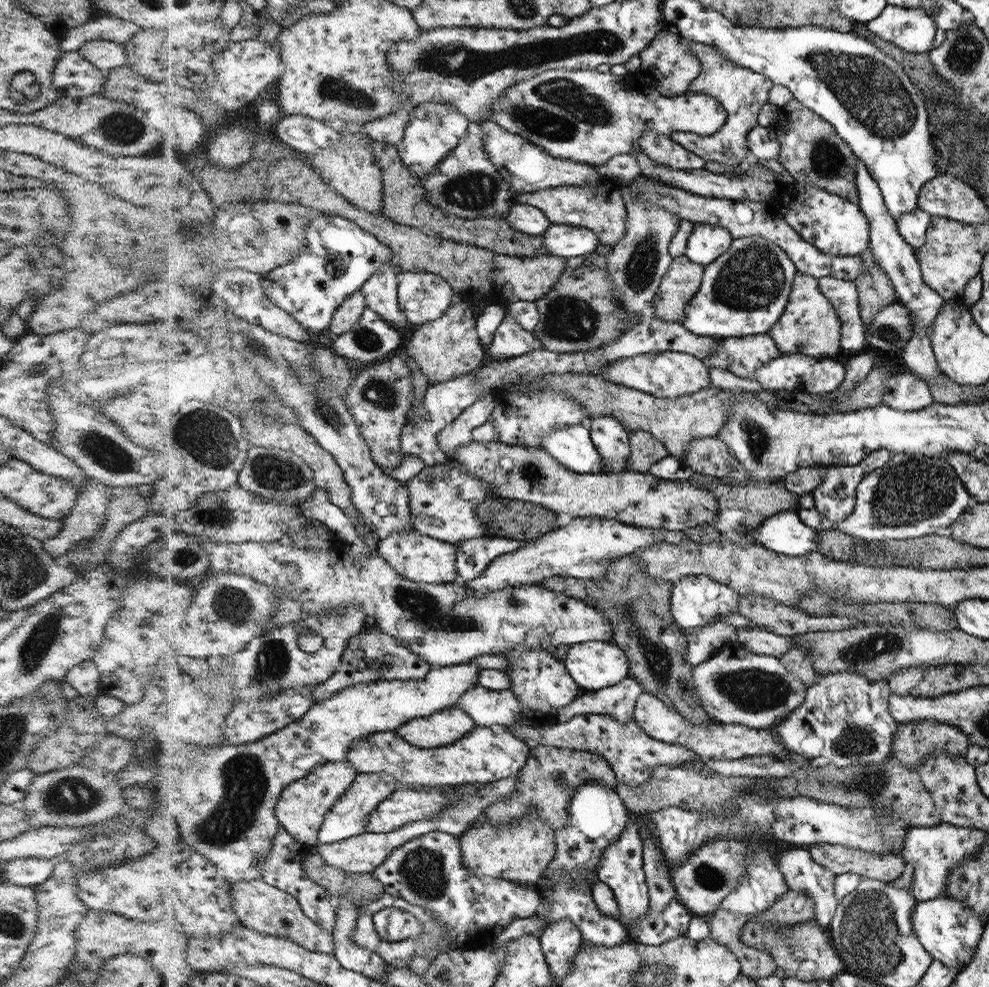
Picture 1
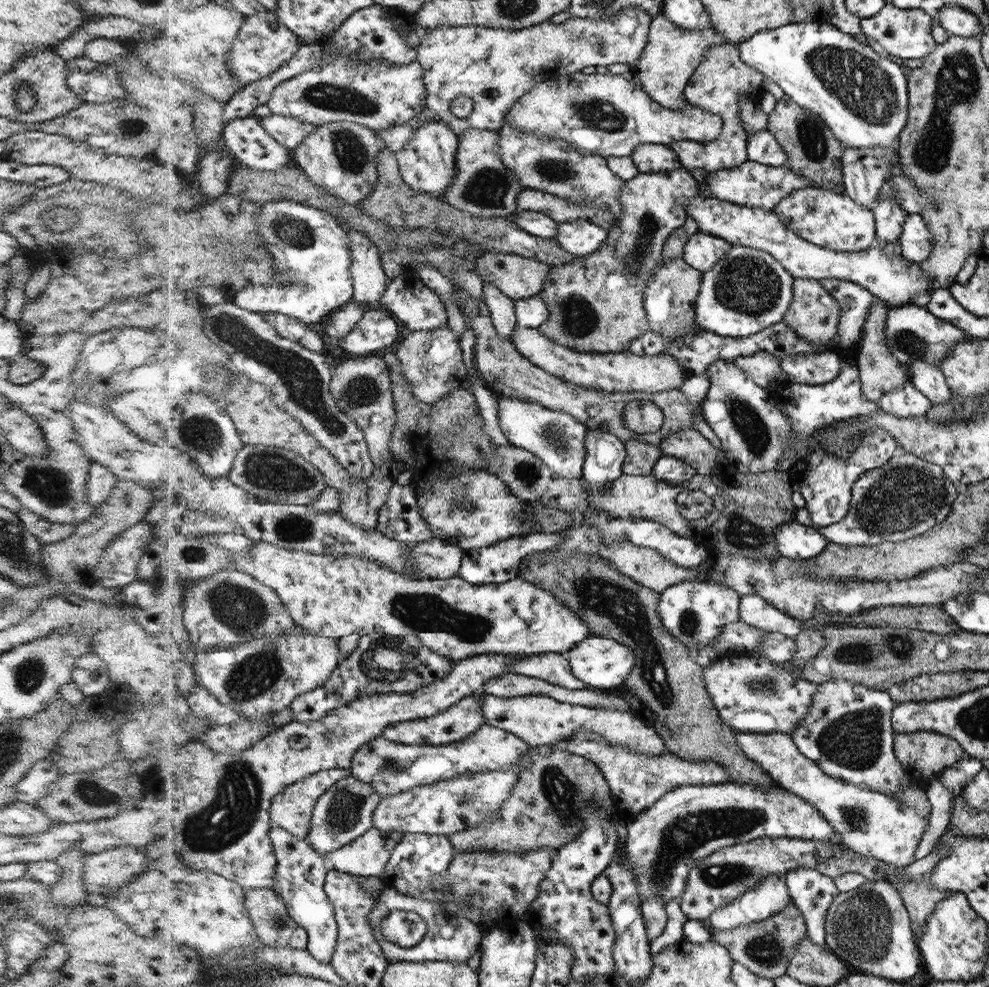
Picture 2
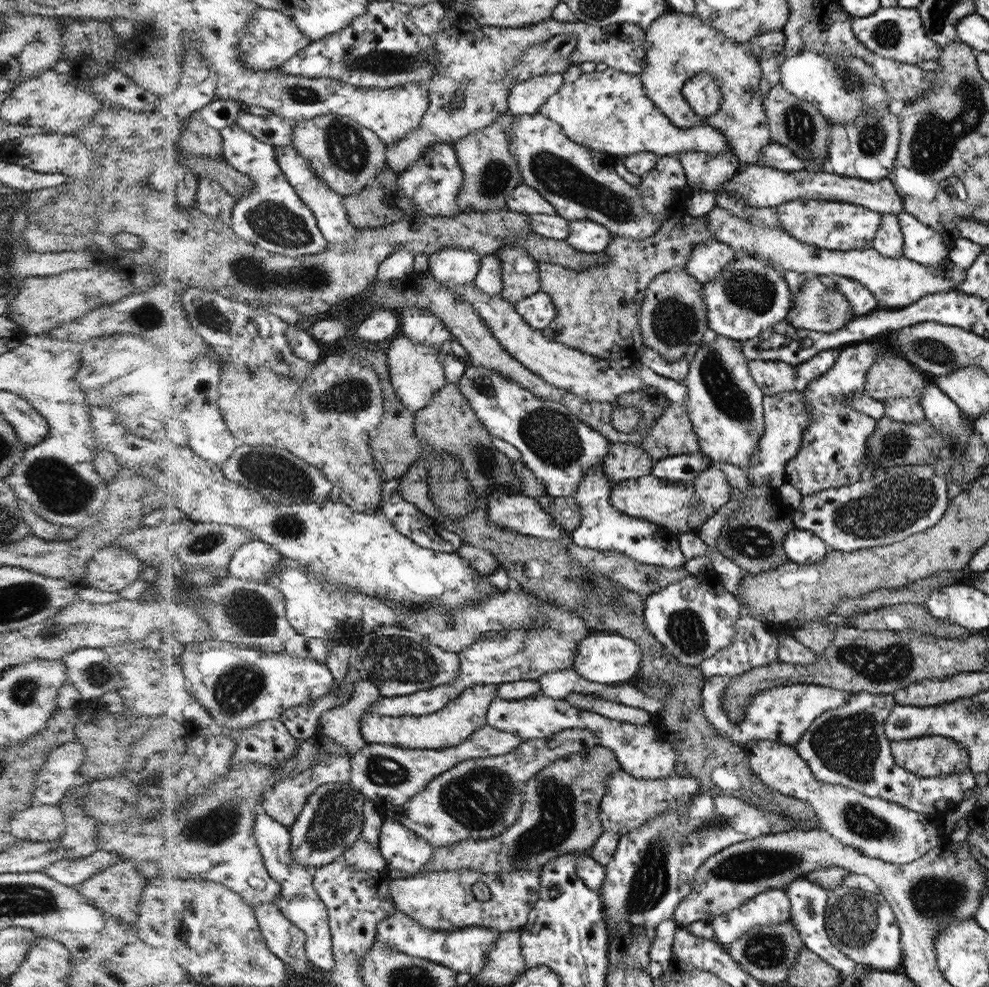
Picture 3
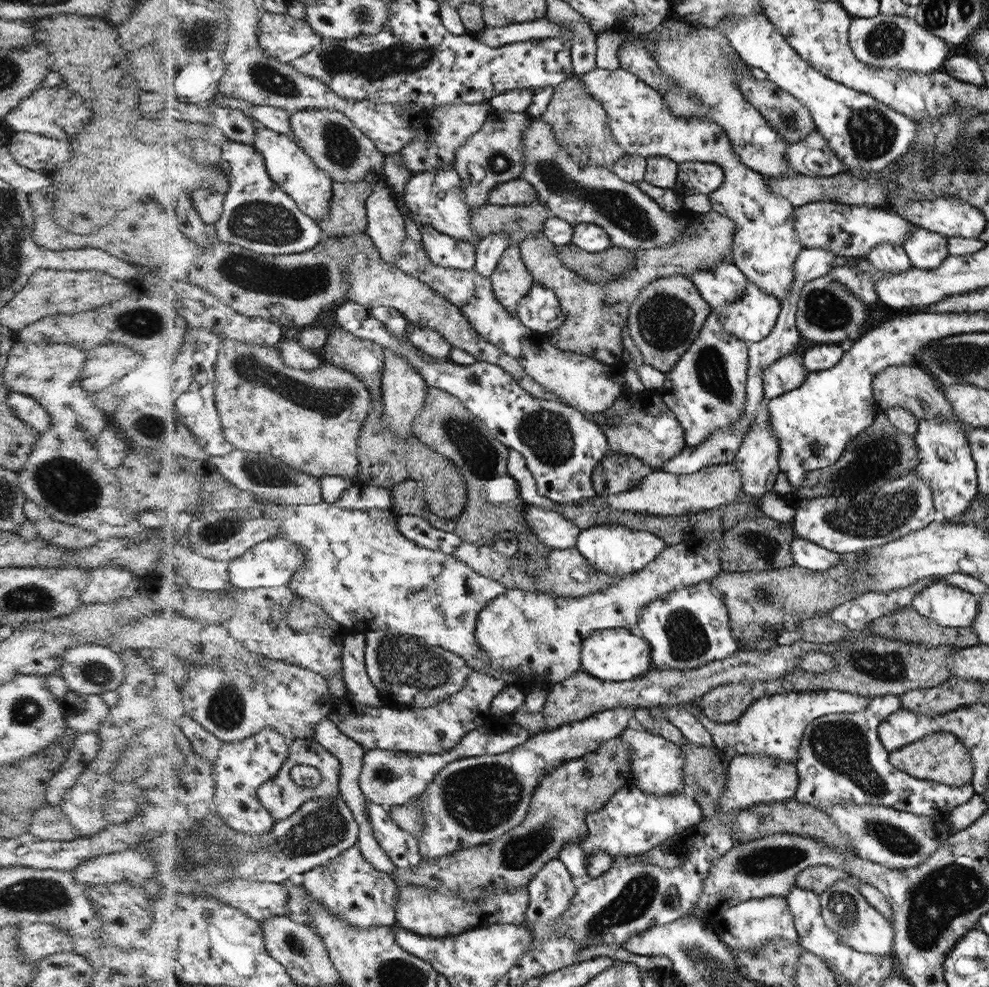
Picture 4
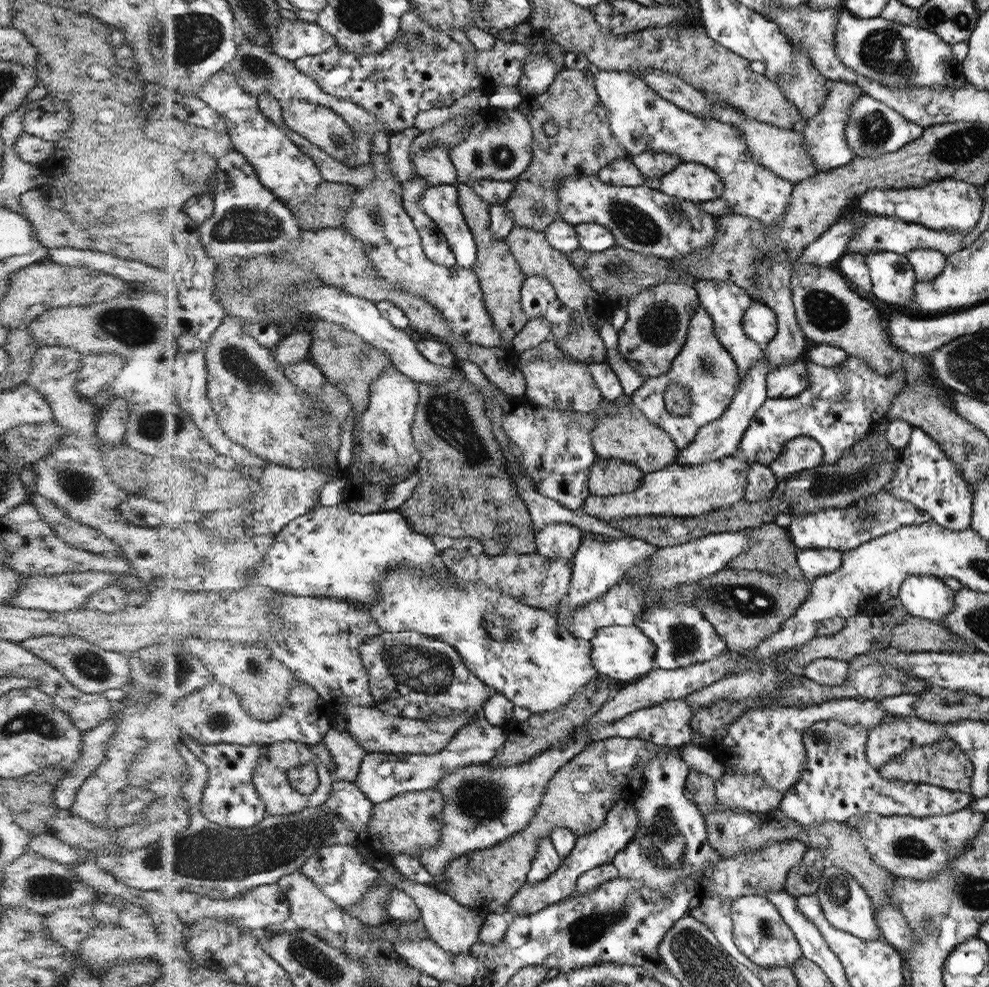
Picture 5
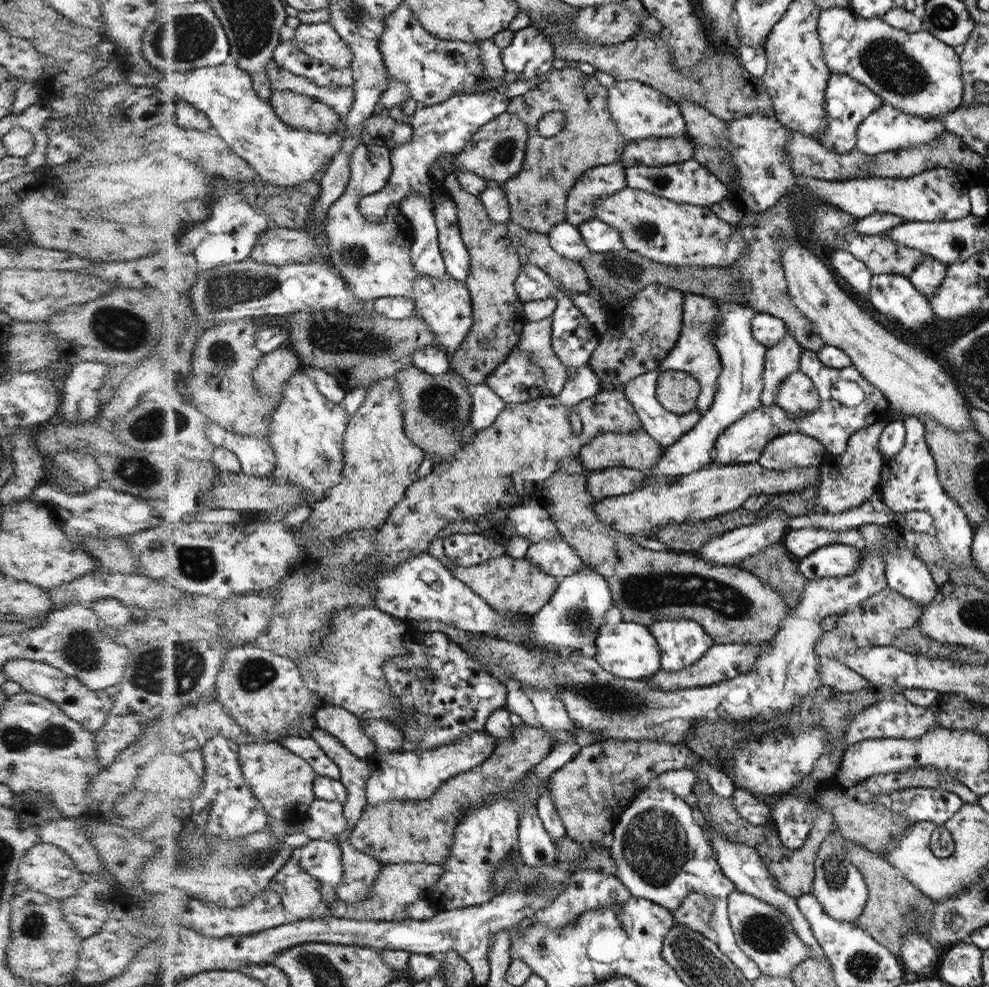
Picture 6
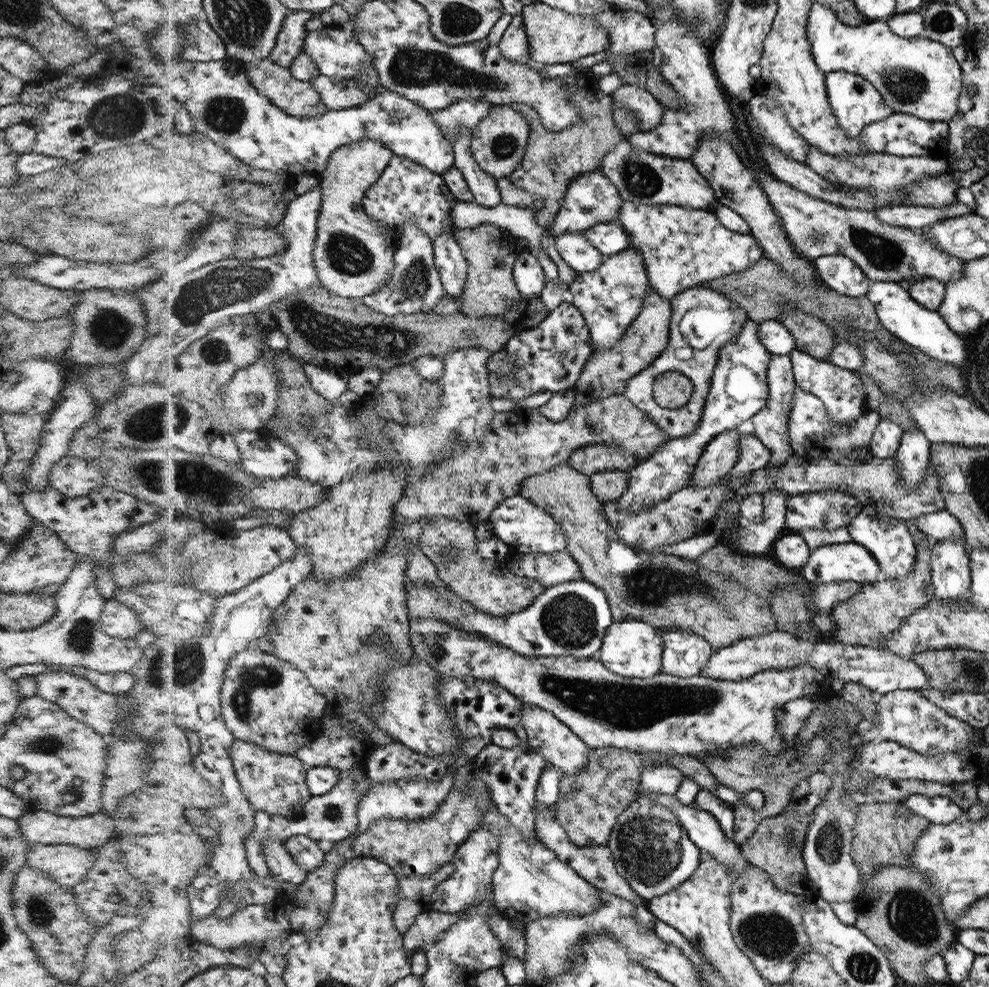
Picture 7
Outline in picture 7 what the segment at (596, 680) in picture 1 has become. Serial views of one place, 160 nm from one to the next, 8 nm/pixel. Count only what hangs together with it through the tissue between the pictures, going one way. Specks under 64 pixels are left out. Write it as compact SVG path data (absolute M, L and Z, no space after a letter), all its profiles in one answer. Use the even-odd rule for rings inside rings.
M640 621L614 622L607 629L602 648L597 653L599 662L612 672L624 678L655 677L663 669L664 642L662 630L652 624Z

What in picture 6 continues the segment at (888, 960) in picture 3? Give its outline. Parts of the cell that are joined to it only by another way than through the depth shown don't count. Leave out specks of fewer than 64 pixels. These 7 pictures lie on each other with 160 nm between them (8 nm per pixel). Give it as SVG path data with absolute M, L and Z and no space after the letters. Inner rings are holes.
M834 828L820 843L814 863L815 877L811 893L832 918L858 926L858 919L863 914L864 905L867 904L867 898L870 896L870 888L859 868L845 857L843 842L845 839L841 832L838 828Z

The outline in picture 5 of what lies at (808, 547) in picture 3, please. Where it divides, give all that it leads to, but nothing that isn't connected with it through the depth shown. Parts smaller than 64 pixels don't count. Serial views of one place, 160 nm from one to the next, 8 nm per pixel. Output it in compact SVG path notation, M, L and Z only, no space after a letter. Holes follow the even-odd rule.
M798 549L797 566L806 576L836 573L843 565L843 552L832 549Z

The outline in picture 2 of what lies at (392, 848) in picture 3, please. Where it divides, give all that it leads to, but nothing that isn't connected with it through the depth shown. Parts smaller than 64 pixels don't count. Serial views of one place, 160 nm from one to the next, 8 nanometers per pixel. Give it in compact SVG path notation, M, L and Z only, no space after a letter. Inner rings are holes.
M405 833L402 842L399 842L397 849L393 852L387 872L382 877L382 880L387 880L389 885L407 895L421 898L422 895L433 890L434 879L439 882L440 878L446 874L446 870L450 868L451 860L454 857L455 849L451 845L449 837Z

